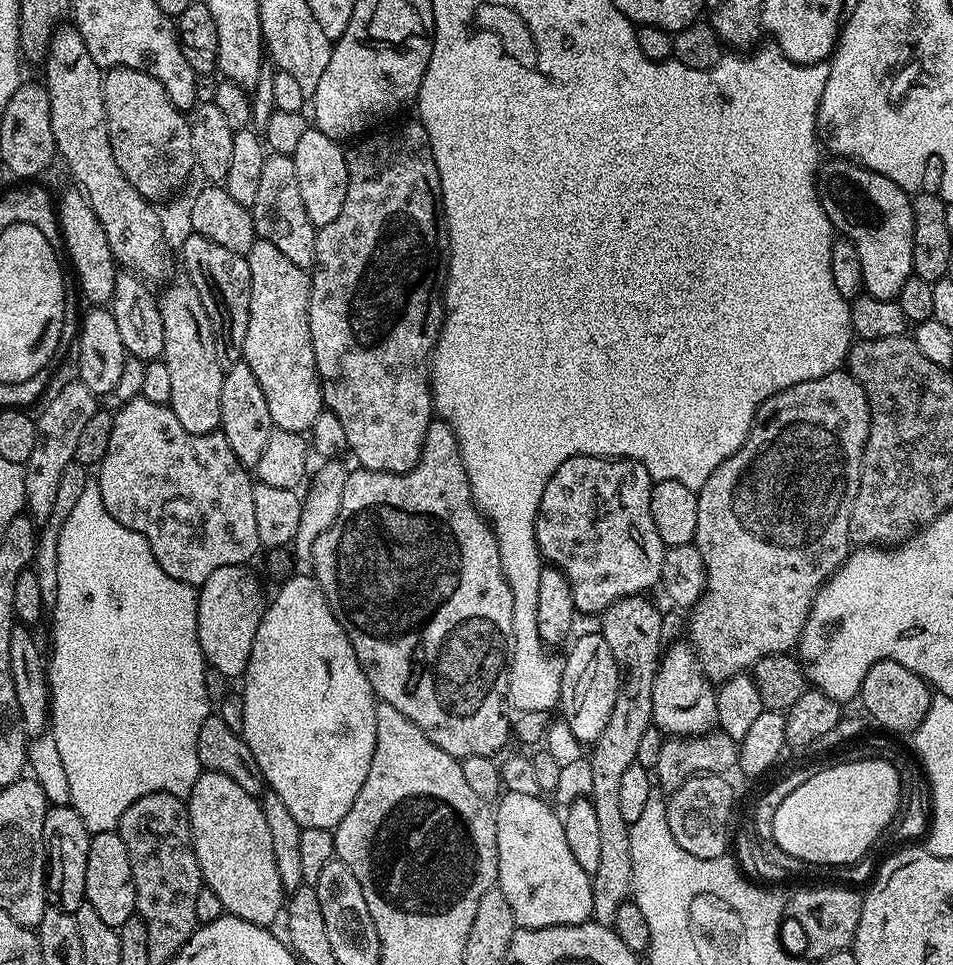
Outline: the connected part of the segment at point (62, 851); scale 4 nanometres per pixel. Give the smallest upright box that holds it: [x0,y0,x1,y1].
[44,804,92,912]

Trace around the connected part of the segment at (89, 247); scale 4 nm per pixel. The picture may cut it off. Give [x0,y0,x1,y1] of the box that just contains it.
[58,190,118,306]

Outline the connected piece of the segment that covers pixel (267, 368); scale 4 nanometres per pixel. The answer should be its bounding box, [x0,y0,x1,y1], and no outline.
[243,239,325,433]

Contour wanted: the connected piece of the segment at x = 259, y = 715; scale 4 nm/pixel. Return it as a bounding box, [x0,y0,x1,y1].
[242,574,376,829]

